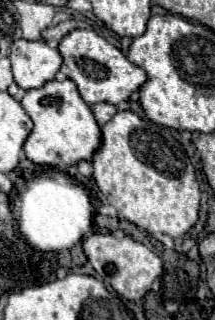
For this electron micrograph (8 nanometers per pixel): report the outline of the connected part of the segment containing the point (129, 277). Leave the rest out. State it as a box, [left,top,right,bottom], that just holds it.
[83,233,163,301]

